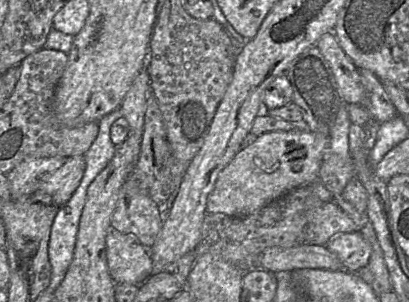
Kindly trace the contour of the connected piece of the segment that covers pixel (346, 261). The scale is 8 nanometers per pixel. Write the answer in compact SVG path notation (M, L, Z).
M359 231L336 234L323 246L335 254L349 272L358 272L368 265L371 248Z

